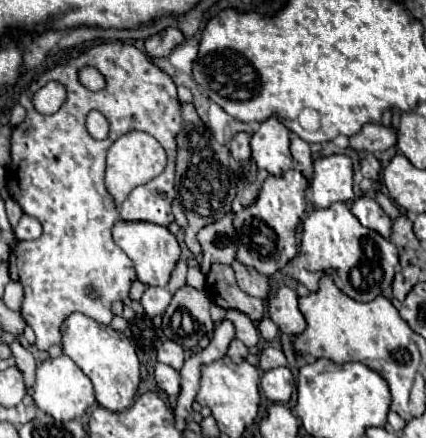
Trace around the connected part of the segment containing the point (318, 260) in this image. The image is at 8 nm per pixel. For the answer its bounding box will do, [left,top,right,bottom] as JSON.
[283,203,399,303]

